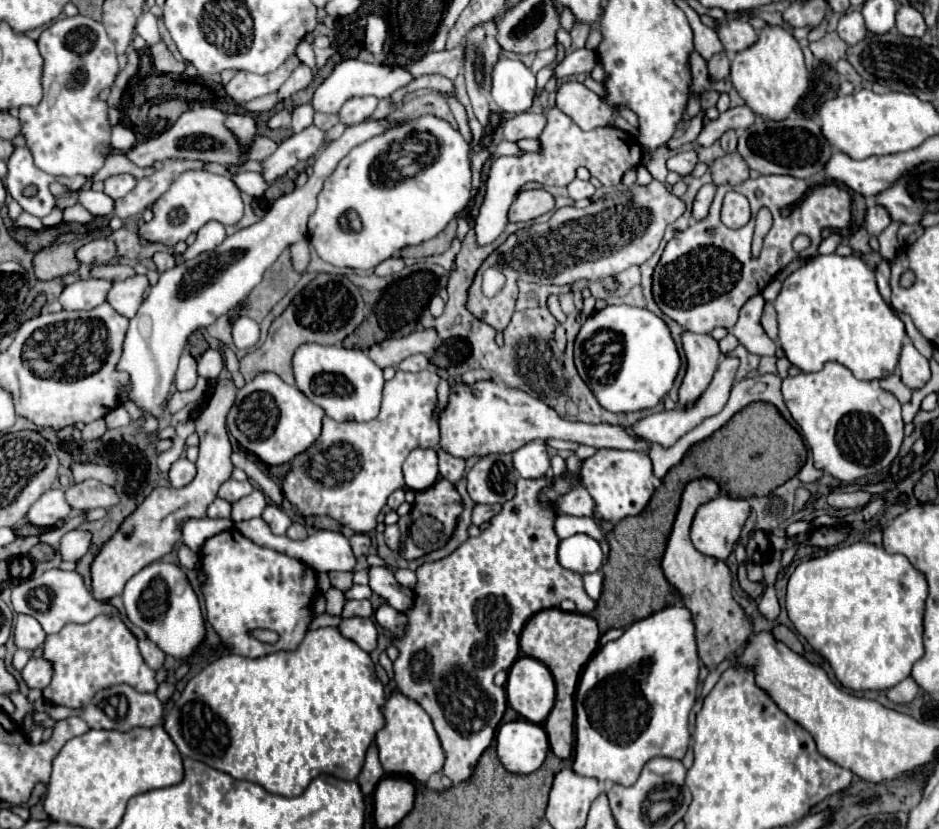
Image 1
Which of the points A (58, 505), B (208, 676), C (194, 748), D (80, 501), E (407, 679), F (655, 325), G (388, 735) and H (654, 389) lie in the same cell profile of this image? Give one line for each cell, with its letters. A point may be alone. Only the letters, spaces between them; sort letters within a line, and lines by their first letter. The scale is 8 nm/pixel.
A
B C
D
E
F H
G

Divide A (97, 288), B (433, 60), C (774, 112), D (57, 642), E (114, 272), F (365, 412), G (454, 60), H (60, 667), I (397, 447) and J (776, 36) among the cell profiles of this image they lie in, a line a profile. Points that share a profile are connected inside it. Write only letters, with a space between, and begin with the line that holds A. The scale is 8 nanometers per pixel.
A
B G
C J
D H
E
F
I

